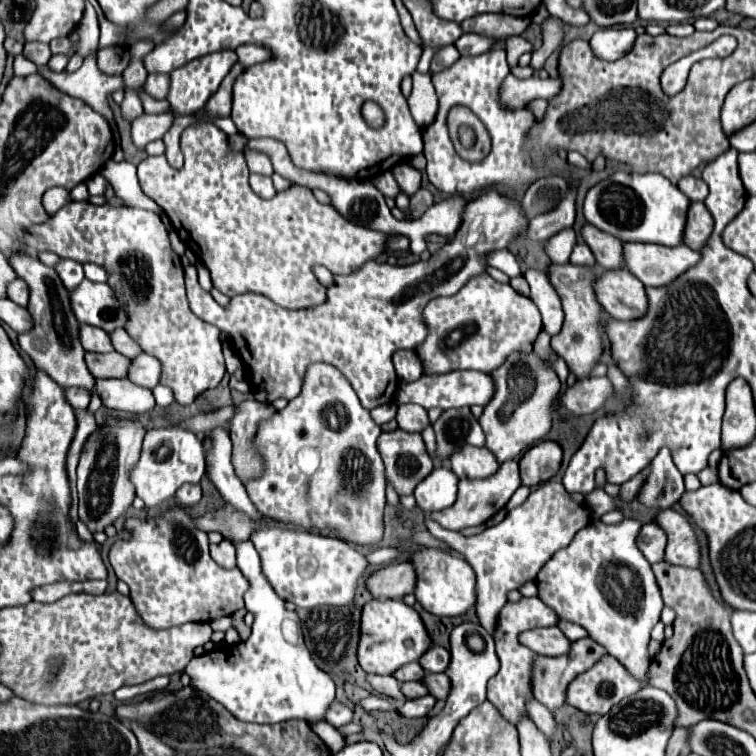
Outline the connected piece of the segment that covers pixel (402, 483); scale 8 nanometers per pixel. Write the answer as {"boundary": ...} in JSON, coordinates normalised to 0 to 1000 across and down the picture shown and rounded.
{"boundary":[[[530,566],[507,571],[499,582],[499,593],[509,611],[512,638],[528,656],[546,653],[549,643],[560,635],[562,614],[573,614],[557,574],[541,574]]]}

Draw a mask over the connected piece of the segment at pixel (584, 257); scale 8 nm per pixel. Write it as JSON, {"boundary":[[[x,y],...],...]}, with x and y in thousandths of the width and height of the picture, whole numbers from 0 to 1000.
{"boundary":[[[766,320],[761,328],[758,328],[758,349],[766,349],[766,352],[784,352],[787,344],[784,344],[784,333],[779,331],[779,325],[774,320]]]}

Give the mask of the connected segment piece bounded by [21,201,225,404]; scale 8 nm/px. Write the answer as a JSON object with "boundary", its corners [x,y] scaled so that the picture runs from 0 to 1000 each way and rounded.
{"boundary":[[[94,266],[65,294],[41,299],[28,317],[41,331],[73,333],[78,341],[107,349],[126,347],[147,362],[144,378],[171,415],[165,437],[184,452],[189,466],[213,476],[213,508],[229,516],[237,534],[253,534],[258,524],[292,505],[298,474],[290,437],[255,418],[245,392],[243,353],[224,325],[224,312],[210,283],[189,275],[149,275],[144,270],[126,272],[118,266]]]}

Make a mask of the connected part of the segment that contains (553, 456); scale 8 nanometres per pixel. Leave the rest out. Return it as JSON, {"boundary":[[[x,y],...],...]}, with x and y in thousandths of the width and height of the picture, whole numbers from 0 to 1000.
{"boundary":[[[716,585],[694,598],[687,608],[689,640],[692,643],[713,643],[737,627],[742,616],[742,593],[734,585]]]}

